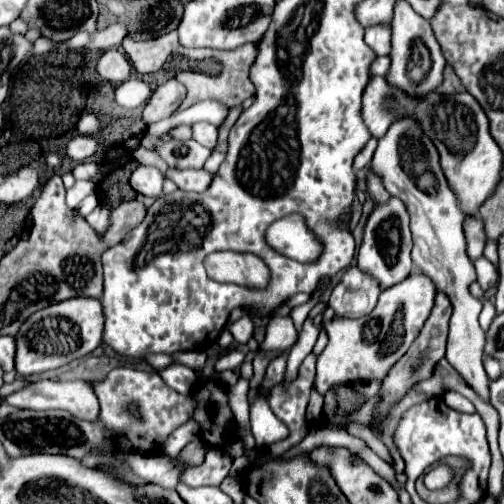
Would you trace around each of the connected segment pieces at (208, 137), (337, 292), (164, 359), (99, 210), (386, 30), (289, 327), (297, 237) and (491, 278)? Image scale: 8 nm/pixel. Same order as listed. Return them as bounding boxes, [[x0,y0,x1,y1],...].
[[192,123,218,149],[328,267,380,317],[146,355,174,371],[86,205,110,235],[364,25,392,55],[260,316,296,351],[266,215,322,263],[474,257,498,291]]

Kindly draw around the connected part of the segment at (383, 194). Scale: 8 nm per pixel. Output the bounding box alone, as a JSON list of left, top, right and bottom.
[366,169,390,207]

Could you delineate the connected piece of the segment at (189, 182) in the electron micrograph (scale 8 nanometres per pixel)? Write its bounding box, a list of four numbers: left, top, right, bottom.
[166,169,214,193]

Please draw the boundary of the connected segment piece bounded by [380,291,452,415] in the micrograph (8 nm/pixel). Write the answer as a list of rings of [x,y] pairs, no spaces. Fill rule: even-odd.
[[[438,291],[436,295],[436,305],[428,317],[428,321],[424,323],[424,329],[420,331],[418,339],[414,341],[412,349],[408,349],[408,353],[390,369],[390,373],[386,375],[386,379],[382,381],[382,389],[380,393],[388,393],[388,401],[384,401],[384,405],[380,405],[380,413],[386,415],[388,409],[392,409],[392,399],[396,401],[396,397],[402,397],[412,385],[416,385],[416,381],[422,381],[426,377],[432,375],[434,365],[444,357],[446,353],[446,337],[448,337],[448,321],[452,315],[452,303],[448,299],[446,293]]]

